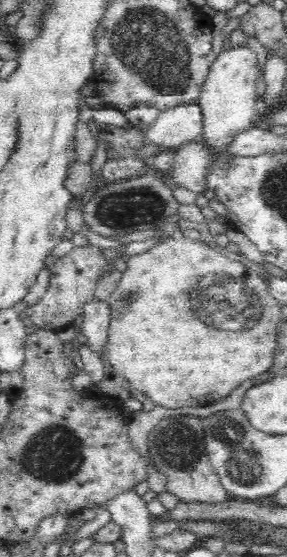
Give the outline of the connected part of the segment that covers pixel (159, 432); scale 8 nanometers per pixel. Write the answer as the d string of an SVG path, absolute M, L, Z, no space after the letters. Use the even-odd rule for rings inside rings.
M178 415L160 421L148 437L148 455L154 467L167 477L167 491L180 502L222 504L235 499L224 489L209 460L203 421L200 418Z

